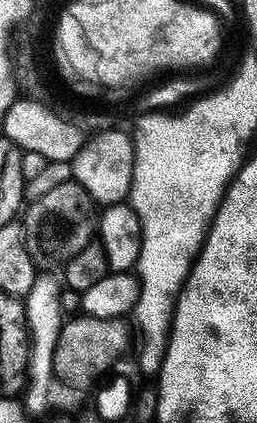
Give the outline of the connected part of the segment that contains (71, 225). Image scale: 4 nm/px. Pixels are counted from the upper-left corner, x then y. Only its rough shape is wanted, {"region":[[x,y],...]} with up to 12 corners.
{"region":[[73,179],[21,217],[36,270],[62,270],[96,236],[97,202]]}

